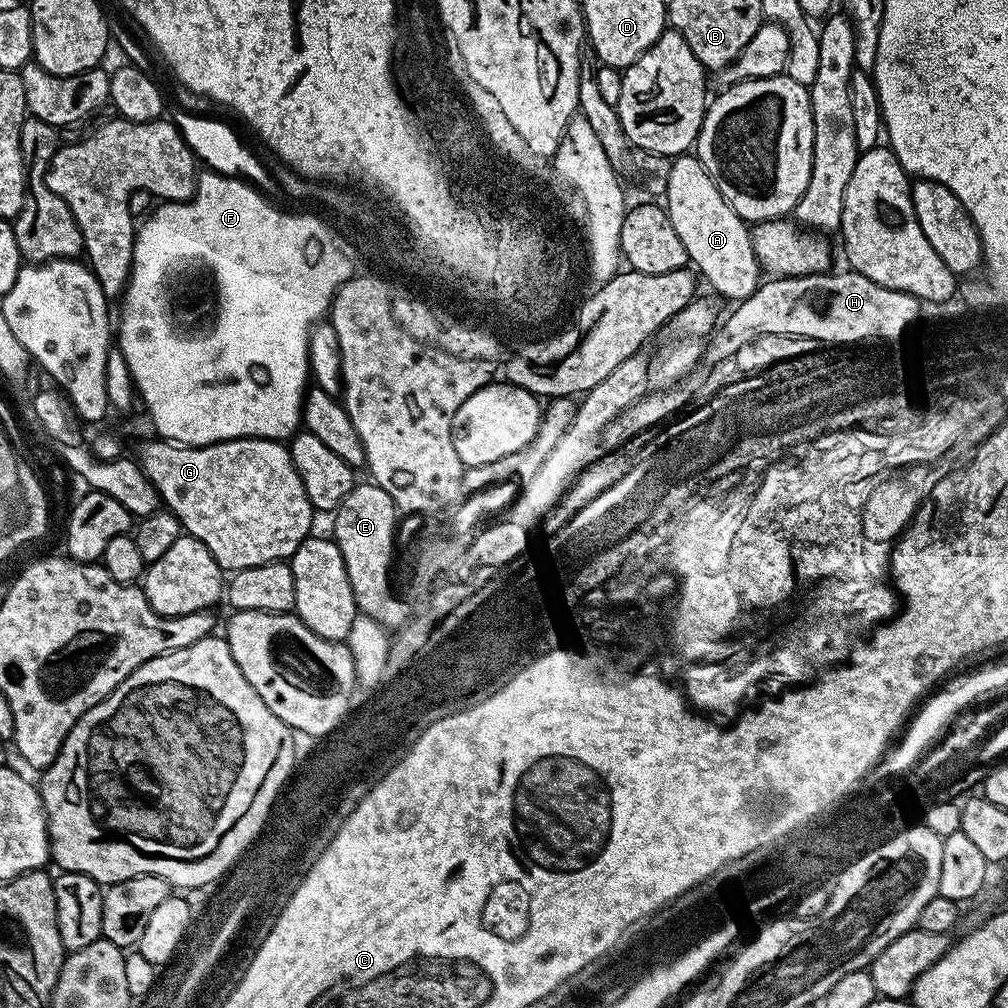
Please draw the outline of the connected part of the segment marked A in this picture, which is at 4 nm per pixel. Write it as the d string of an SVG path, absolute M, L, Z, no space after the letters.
M685 154L675 157L670 166L670 182L666 193L666 211L678 238L682 238L682 246L686 246L688 259L694 265L695 271L708 279L708 284L720 296L725 296L731 302L745 300L751 292L756 291L762 280L762 269L756 259L753 233L749 225L722 198L718 186L710 178L710 174L702 166L702 162L695 155Z

